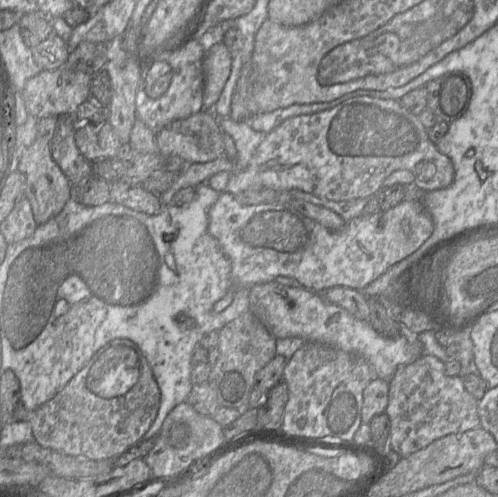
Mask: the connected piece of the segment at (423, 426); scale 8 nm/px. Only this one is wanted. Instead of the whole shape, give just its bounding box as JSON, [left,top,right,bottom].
[385,354,481,458]

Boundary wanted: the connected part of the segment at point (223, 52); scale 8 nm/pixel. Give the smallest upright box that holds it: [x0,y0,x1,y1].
[203,42,233,110]

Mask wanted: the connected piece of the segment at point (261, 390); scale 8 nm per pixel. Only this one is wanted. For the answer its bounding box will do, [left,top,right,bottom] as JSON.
[248,355,287,409]

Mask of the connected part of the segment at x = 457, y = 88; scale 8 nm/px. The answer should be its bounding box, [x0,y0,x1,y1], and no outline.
[425,72,472,123]

